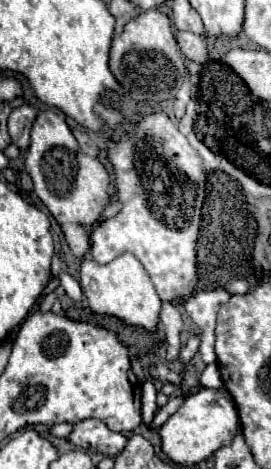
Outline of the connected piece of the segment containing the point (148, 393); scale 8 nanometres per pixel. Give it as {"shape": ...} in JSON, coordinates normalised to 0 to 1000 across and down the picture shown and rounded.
{"shape":[[[539,810],[524,819],[524,896],[554,913],[561,913],[561,896],[568,896],[576,874],[583,874],[583,866],[576,866],[576,827],[554,810]]]}

